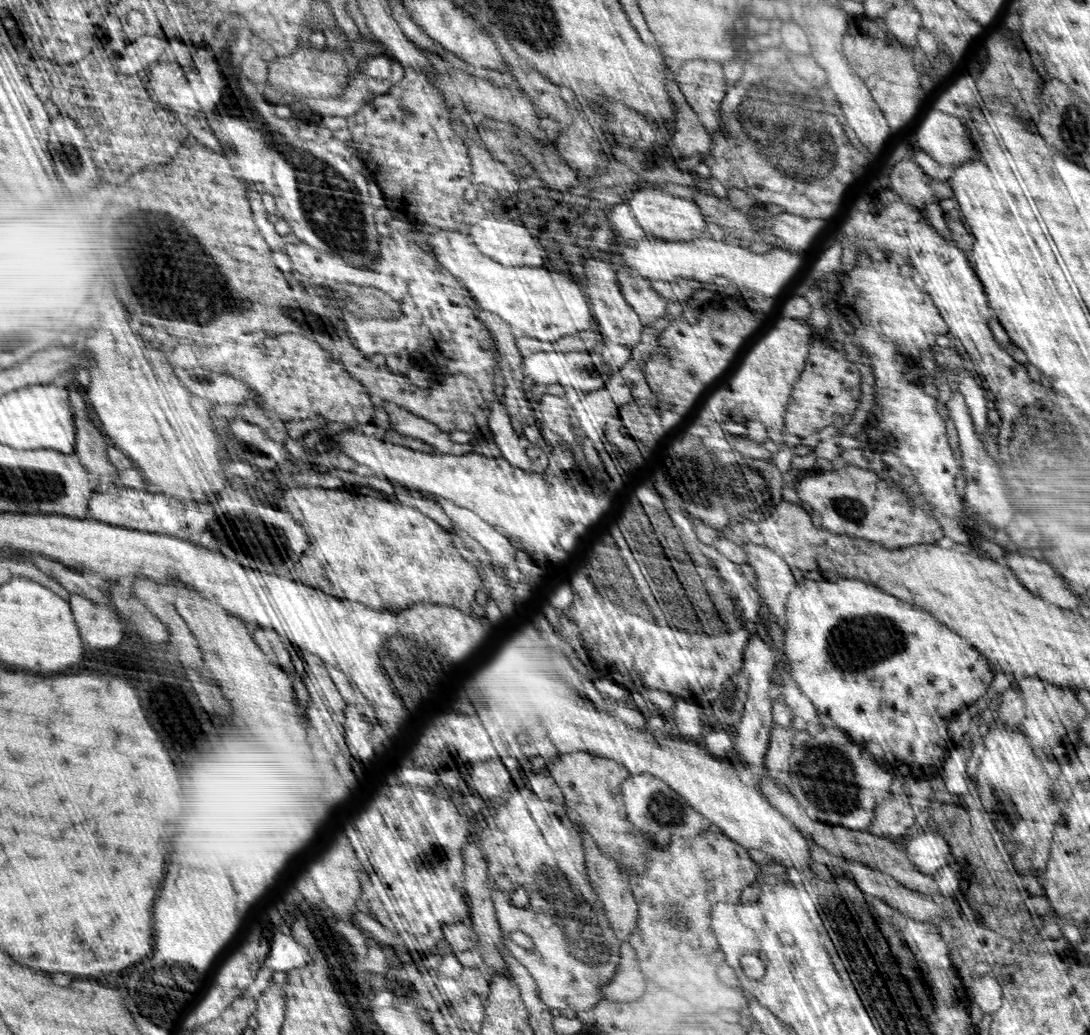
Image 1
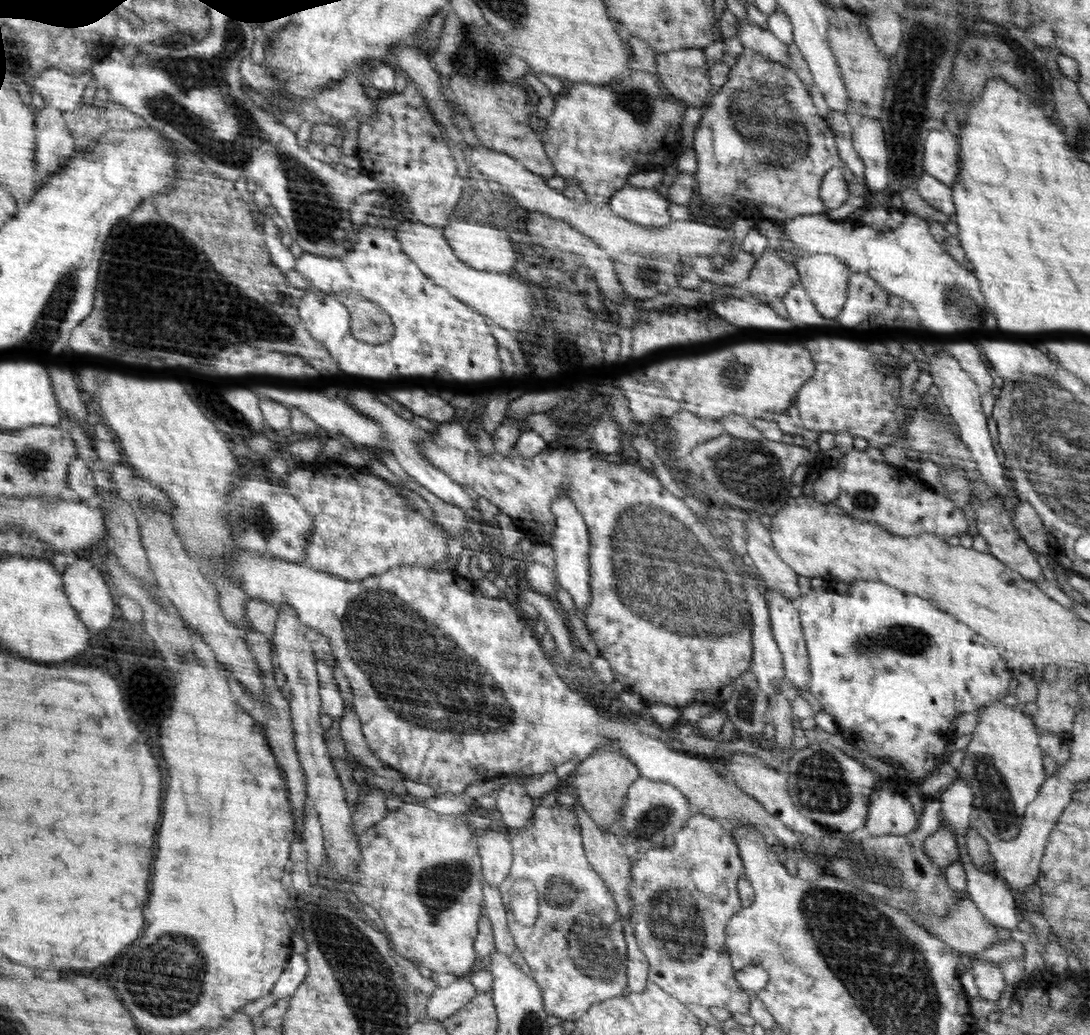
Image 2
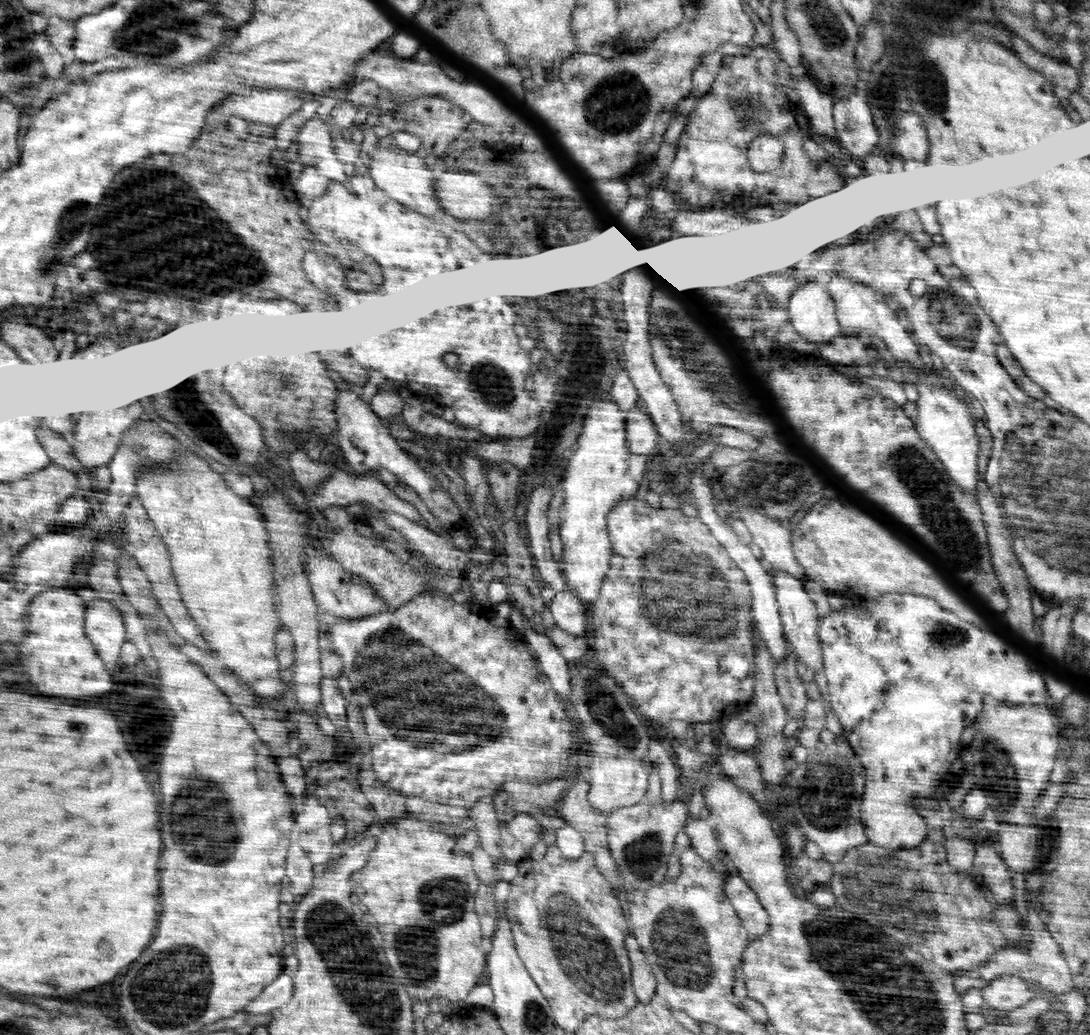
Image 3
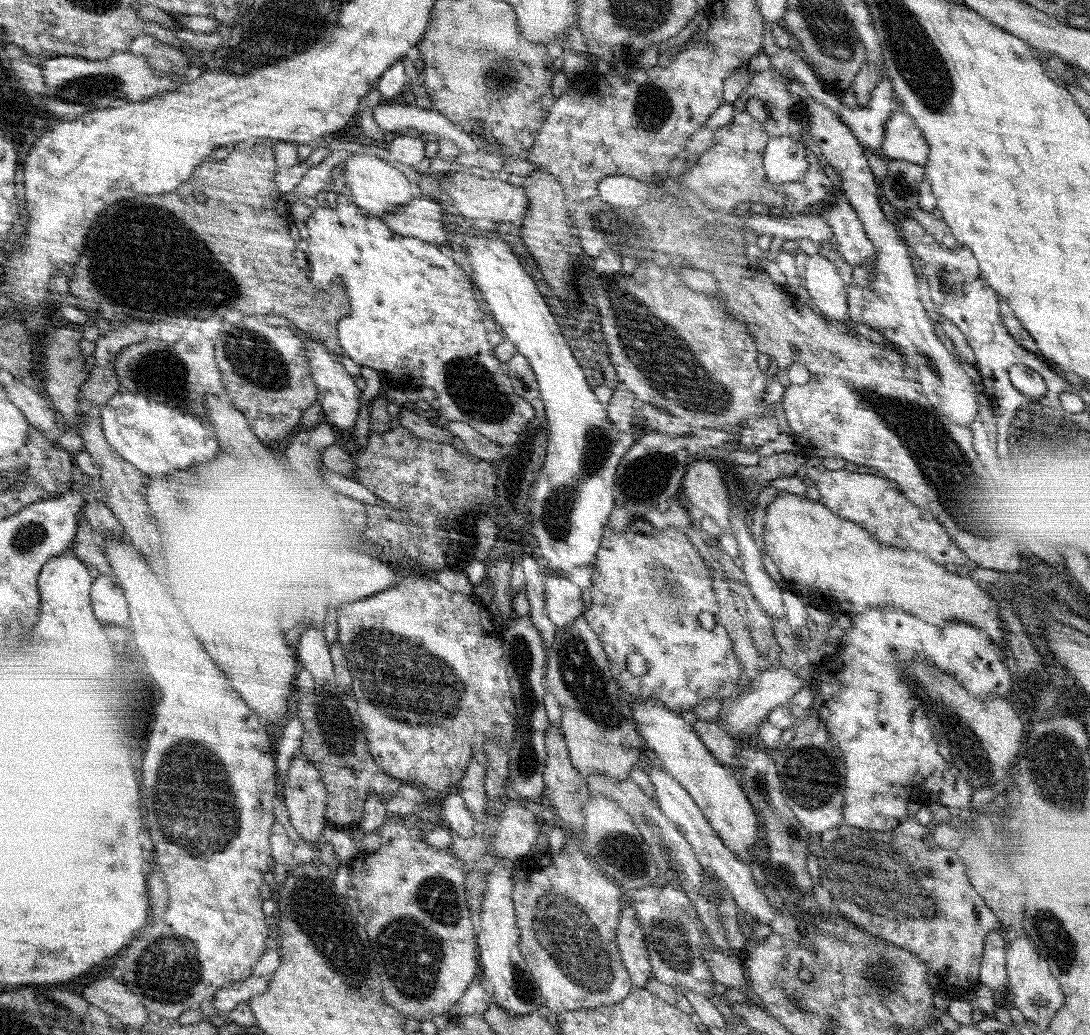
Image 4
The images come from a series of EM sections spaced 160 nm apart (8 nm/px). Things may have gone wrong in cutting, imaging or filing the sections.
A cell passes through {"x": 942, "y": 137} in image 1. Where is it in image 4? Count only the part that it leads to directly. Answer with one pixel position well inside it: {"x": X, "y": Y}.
{"x": 902, "y": 140}

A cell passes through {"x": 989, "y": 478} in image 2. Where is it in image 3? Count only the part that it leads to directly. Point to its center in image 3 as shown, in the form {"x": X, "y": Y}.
{"x": 942, "y": 419}

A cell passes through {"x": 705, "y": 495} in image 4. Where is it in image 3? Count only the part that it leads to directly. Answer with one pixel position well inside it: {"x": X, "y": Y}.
{"x": 775, "y": 542}

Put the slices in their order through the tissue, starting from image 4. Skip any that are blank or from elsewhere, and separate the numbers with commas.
4, 3, 2, 1

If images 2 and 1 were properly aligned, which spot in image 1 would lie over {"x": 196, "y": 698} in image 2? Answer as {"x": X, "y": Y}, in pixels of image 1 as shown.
{"x": 210, "y": 718}

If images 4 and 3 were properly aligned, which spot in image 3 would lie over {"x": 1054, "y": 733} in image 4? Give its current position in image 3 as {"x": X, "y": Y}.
{"x": 1078, "y": 729}

